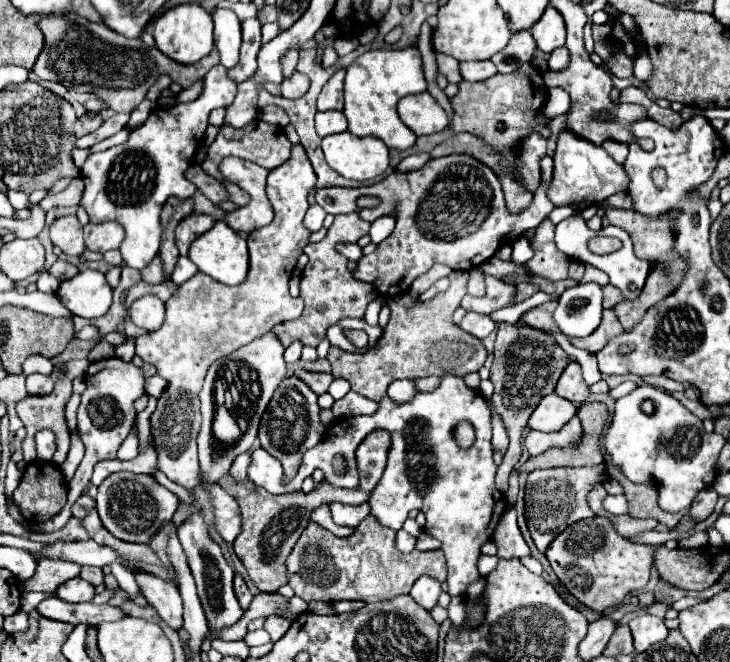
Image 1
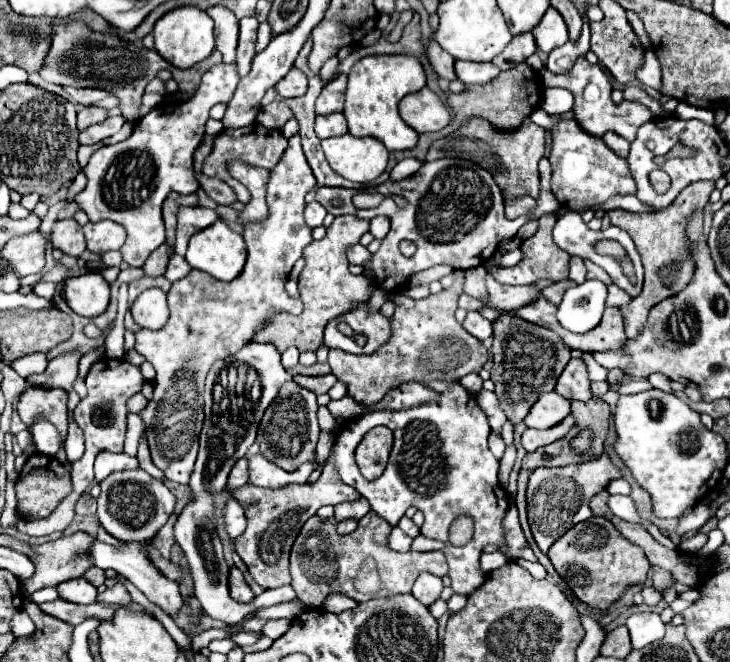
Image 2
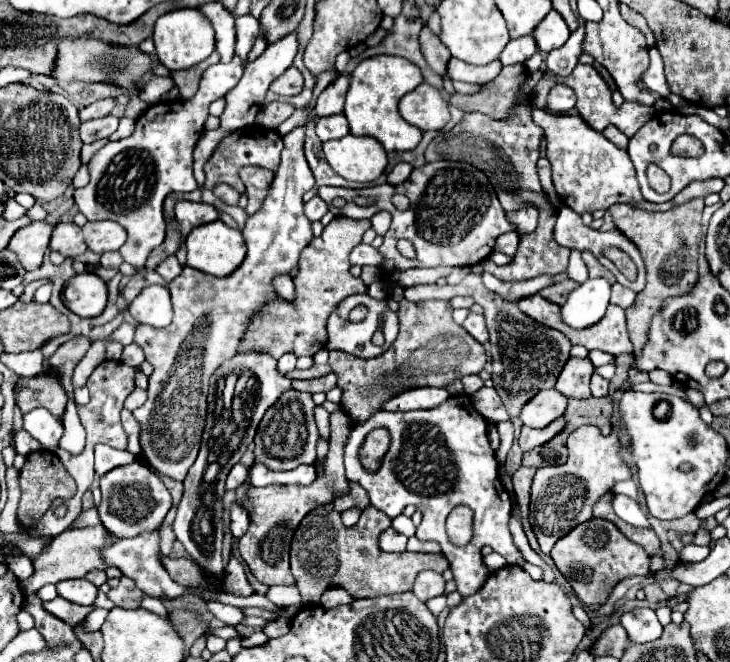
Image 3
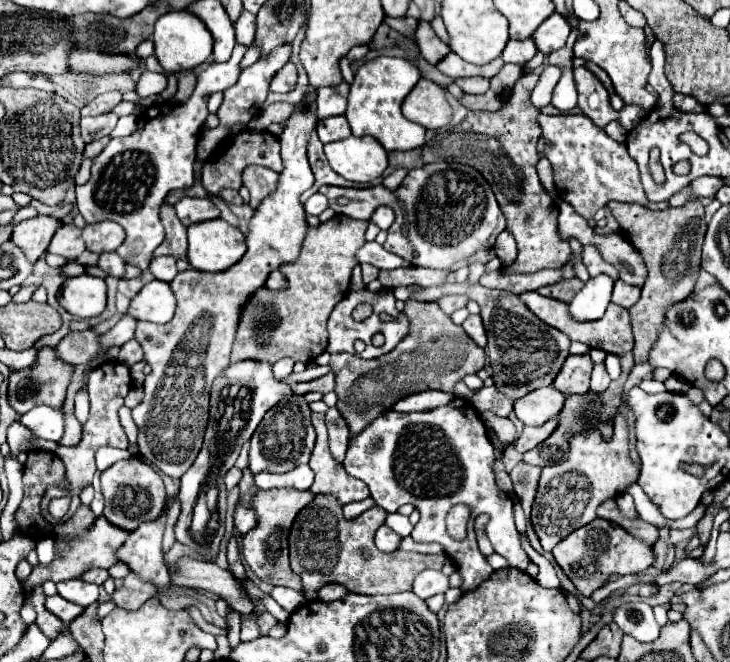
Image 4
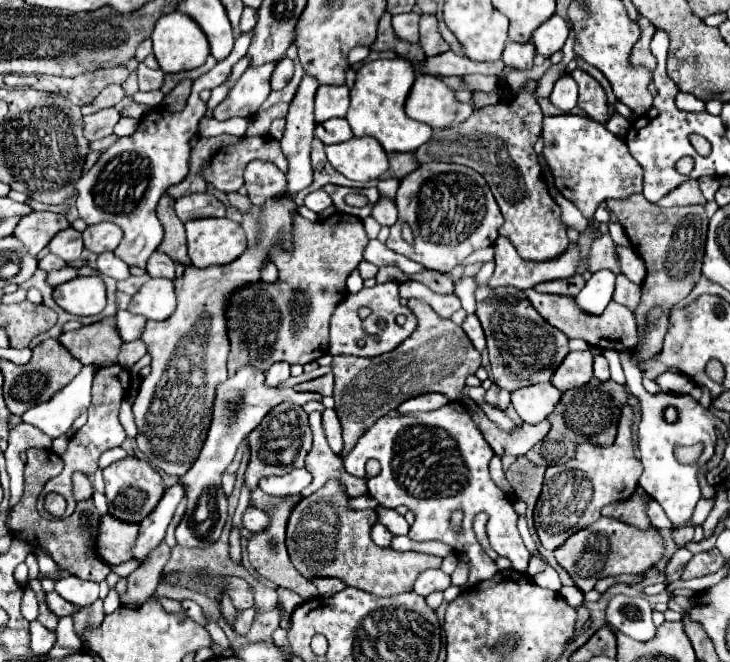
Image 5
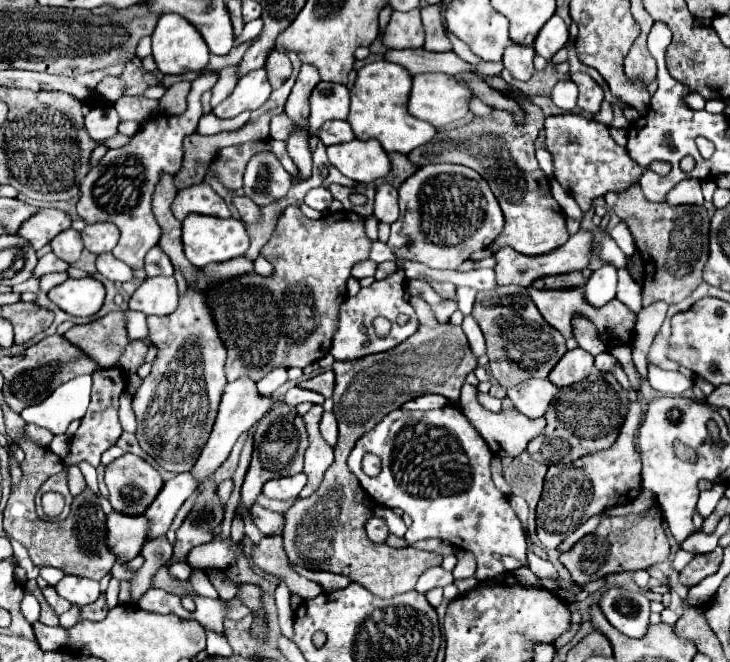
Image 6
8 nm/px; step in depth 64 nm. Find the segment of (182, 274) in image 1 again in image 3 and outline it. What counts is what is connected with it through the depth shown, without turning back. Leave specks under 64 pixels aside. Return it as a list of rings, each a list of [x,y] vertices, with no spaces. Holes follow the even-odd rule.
[[[168,256],[168,260],[164,260],[164,264],[160,264],[160,268],[156,268],[156,272],[158,272],[166,282],[172,282],[172,280],[182,272],[182,264],[178,262],[176,256]]]

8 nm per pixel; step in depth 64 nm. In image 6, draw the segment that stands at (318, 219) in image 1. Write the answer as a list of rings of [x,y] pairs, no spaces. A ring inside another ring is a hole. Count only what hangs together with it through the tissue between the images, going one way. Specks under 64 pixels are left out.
[[[314,188],[314,190],[310,190],[310,192],[306,194],[304,204],[308,204],[308,206],[314,208],[314,210],[324,212],[324,210],[328,210],[330,204],[332,204],[332,194],[328,192],[328,188]]]

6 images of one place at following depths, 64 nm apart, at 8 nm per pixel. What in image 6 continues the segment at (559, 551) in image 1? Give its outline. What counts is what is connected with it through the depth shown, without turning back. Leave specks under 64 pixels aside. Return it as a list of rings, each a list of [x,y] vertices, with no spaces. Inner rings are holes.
[[[652,508],[648,516],[644,516],[644,520],[636,520],[636,516],[620,516],[620,518],[604,516],[592,534],[586,534],[570,550],[560,552],[560,562],[572,574],[572,580],[576,584],[586,586],[588,582],[604,578],[614,572],[646,570],[652,564],[664,562],[668,554],[670,554],[668,538],[664,534],[656,510]]]

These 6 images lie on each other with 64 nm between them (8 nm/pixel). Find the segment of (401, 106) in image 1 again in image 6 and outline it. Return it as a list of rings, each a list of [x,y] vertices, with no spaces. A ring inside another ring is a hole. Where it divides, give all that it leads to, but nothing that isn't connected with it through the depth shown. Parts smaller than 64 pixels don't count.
[[[420,74],[414,76],[412,82],[408,112],[414,118],[420,118],[440,128],[468,114],[470,96],[470,88],[456,82],[454,76]]]

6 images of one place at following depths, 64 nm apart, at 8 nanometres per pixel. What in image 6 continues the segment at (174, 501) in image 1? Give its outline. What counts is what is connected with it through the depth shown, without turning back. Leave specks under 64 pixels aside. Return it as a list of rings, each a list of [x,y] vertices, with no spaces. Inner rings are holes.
[[[124,454],[122,458],[108,464],[106,472],[104,472],[104,482],[108,486],[108,492],[110,492],[108,500],[114,508],[114,512],[120,512],[126,516],[142,516],[146,512],[146,508],[156,500],[156,496],[164,484],[160,472],[152,464],[148,464],[146,460],[142,460],[134,454]]]

